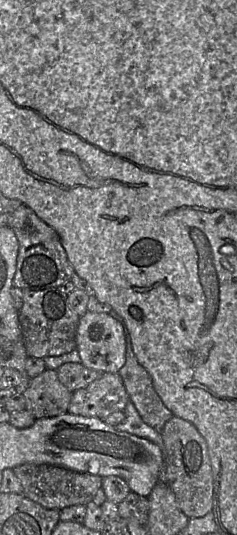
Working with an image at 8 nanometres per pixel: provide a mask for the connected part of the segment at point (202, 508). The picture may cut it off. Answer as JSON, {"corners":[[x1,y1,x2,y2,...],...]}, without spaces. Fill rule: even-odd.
{"corners":[[175,416,166,422,160,434,165,447,165,483,189,519,203,517,213,508,213,473,205,439,193,424]]}

